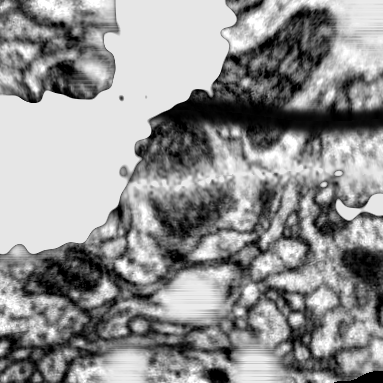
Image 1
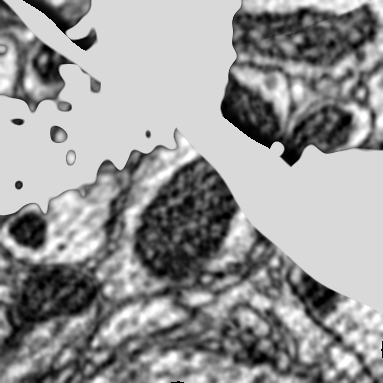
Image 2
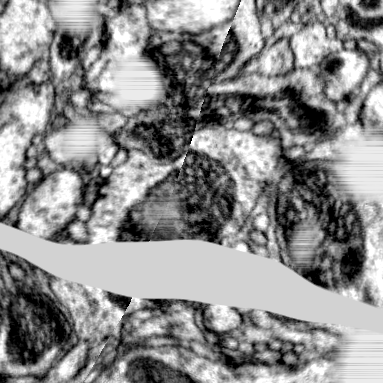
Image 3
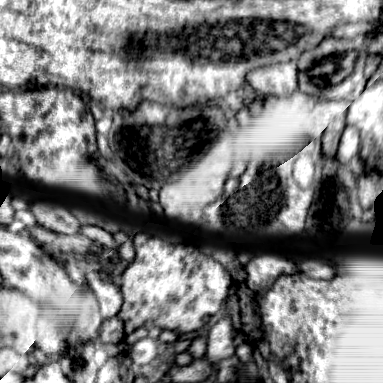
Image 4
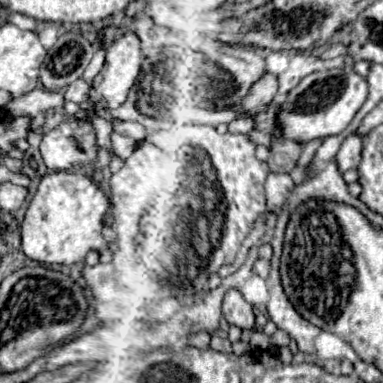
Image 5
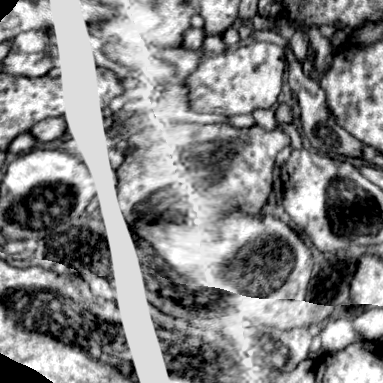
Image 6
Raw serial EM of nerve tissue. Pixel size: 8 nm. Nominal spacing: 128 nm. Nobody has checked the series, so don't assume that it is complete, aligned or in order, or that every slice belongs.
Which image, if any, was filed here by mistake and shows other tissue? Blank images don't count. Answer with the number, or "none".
none

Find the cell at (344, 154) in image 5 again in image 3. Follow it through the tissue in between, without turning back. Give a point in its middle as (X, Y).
(382, 103)

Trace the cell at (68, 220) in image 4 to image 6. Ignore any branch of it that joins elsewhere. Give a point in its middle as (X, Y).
(36, 64)

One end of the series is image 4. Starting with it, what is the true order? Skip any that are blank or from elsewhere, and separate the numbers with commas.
4, 6, 1, 2, 5, 3

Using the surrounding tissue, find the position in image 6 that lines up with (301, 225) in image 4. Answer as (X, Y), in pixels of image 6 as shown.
(313, 260)

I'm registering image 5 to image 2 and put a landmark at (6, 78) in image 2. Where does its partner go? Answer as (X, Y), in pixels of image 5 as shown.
(26, 73)

